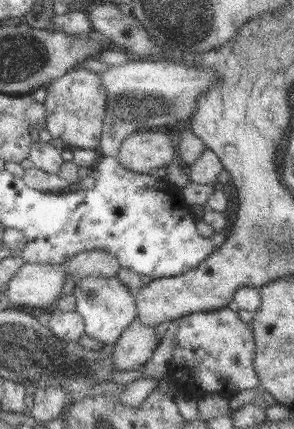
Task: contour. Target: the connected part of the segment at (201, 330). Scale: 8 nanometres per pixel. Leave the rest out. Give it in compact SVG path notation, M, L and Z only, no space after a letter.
M227 307L197 312L179 319L178 328L173 331L173 356L170 374L179 378L180 365L206 394L222 393L222 389L252 389L259 387L259 379L253 368L256 344L253 331L242 323L237 313Z

